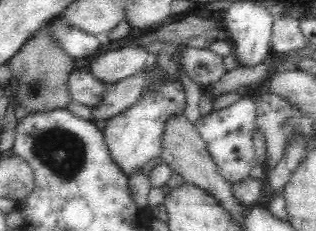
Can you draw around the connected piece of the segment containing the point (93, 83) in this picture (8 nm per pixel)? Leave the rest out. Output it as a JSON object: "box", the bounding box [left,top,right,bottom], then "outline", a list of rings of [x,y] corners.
{"box":[67,68,105,108],"outline":[[[87,68],[72,70],[67,86],[72,101],[87,105],[89,108],[101,102],[105,90],[105,83],[96,79]]]}

